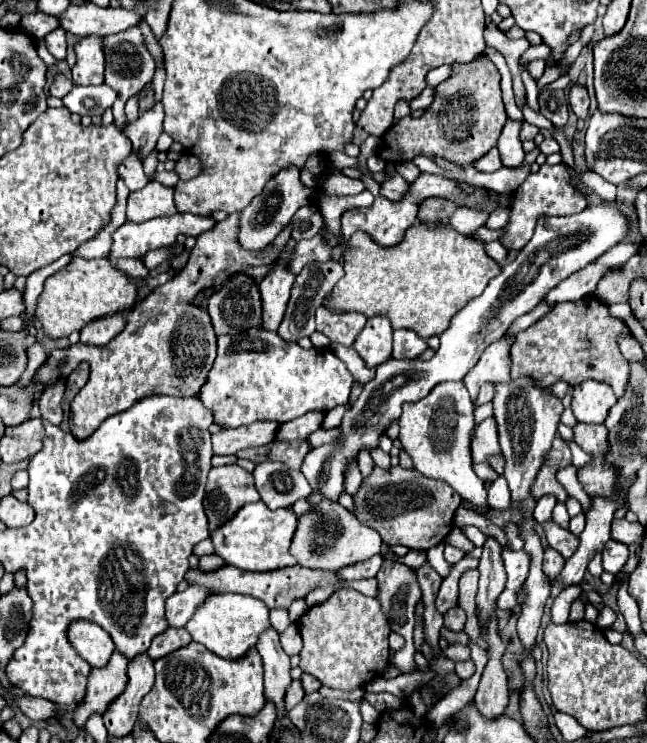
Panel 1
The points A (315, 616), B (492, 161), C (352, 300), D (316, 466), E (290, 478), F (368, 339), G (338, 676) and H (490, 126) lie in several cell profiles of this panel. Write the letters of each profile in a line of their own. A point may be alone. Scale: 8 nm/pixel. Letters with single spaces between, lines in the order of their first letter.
A G
B
C
D
E
F
H

